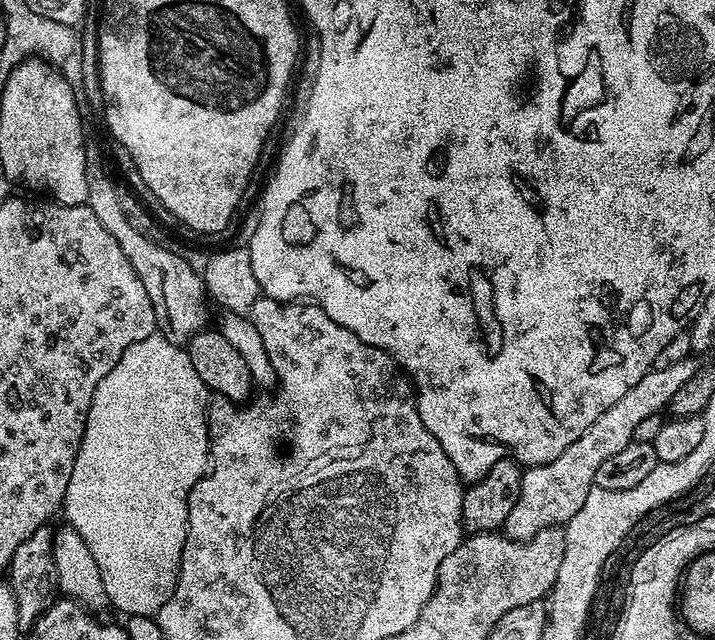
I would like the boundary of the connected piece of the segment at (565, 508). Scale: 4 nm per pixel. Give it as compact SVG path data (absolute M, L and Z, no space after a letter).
M676 360L665 368L660 367L653 367L652 371L647 372L638 386L630 386L630 390L626 390L626 394L622 394L622 398L618 398L618 402L614 402L606 414L598 414L598 418L590 422L586 434L582 434L578 442L570 442L570 446L566 446L558 458L524 468L518 502L514 502L514 510L510 510L510 518L506 518L502 529L506 536L524 542L547 528L567 525L568 520L582 510L586 494L590 494L595 485L598 466L631 442L644 419L659 416L667 409L674 394L678 394L678 390L690 382L698 364L692 360Z

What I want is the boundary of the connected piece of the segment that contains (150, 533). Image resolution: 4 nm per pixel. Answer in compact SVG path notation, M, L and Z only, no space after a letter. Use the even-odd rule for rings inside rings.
M153 334L142 338L142 342L134 342L118 358L114 370L98 382L92 395L92 405L88 411L88 421L80 449L74 462L74 470L70 474L70 486L64 495L63 515L68 515L67 523L78 534L82 534L82 542L90 546L90 554L94 554L94 562L98 562L98 570L102 574L102 584L106 586L108 603L113 609L124 612L125 617L155 617L163 604L172 597L176 589L176 579L180 573L180 559L184 543L188 537L188 495L197 482L206 475L210 467L210 449L208 447L208 402L210 393L207 386L198 378L198 370L194 370L194 362L190 362L187 351L181 345L170 342L163 334Z

